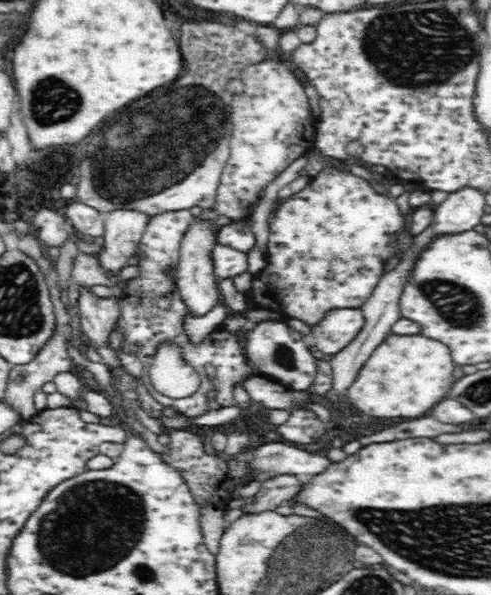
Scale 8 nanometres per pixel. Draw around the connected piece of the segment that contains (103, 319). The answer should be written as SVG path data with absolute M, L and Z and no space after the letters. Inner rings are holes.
M81 286L78 289L77 305L82 333L87 335L89 343L95 345L105 366L109 371L123 369L118 357L118 351L108 344L108 337L115 329L121 317L121 304L111 297L103 298L93 294L91 287Z

